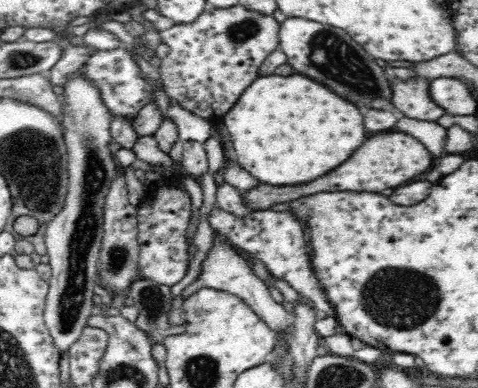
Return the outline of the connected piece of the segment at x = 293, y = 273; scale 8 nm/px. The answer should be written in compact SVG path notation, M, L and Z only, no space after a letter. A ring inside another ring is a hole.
M217 204L209 216L210 226L216 232L224 234L237 248L247 251L251 256L262 260L274 279L282 279L294 288L301 297L309 299L316 310L322 310L330 317L335 317L331 301L326 297L324 288L314 277L307 253L306 234L300 220L292 210L285 212L271 209L256 211L246 218L236 218L236 215L222 210Z

